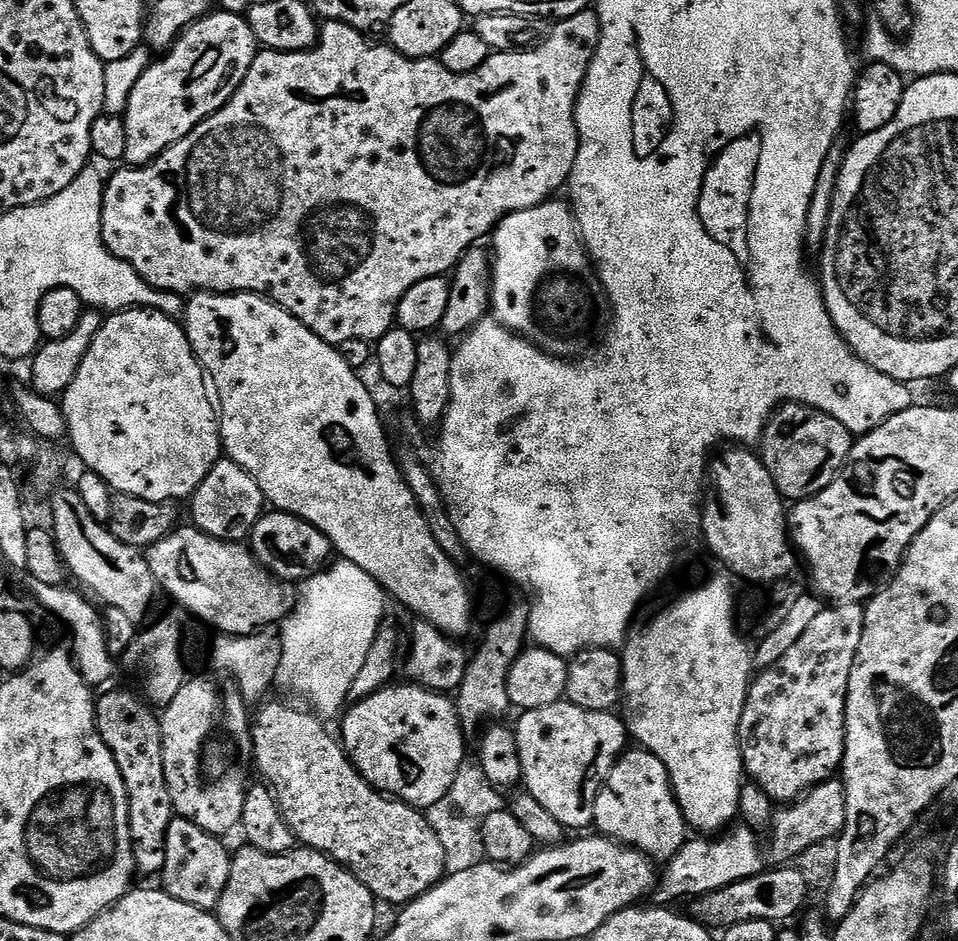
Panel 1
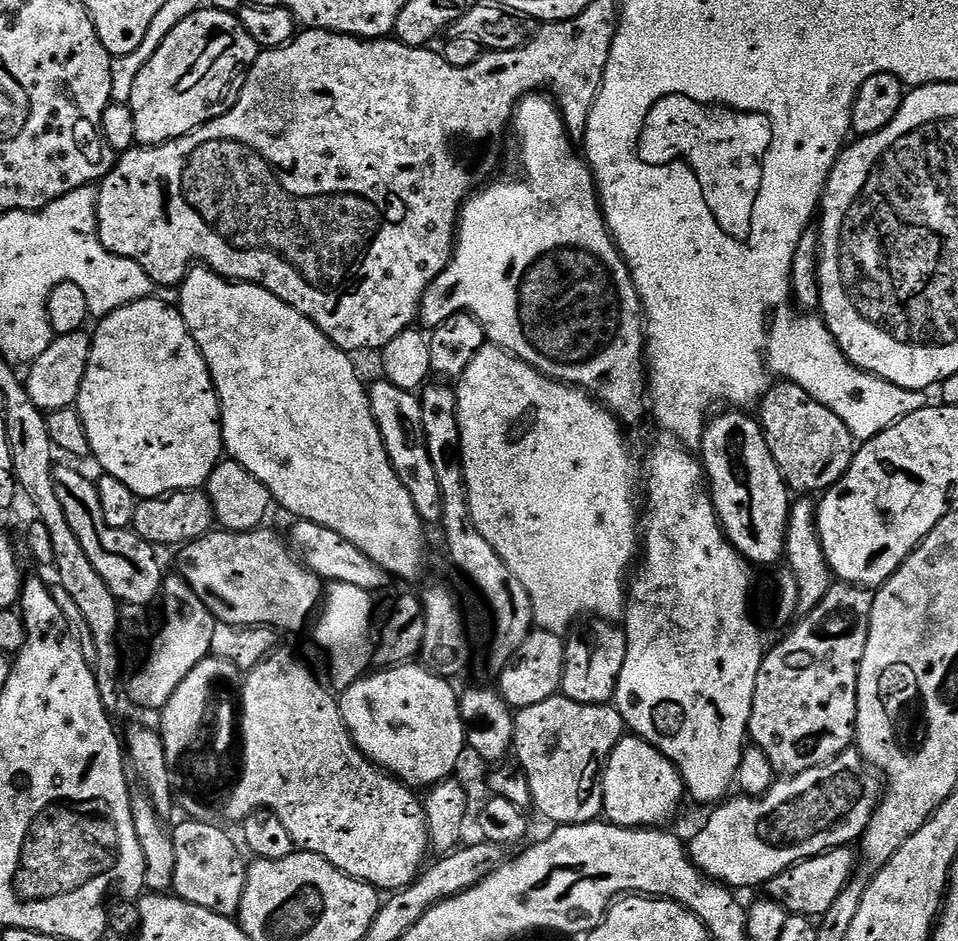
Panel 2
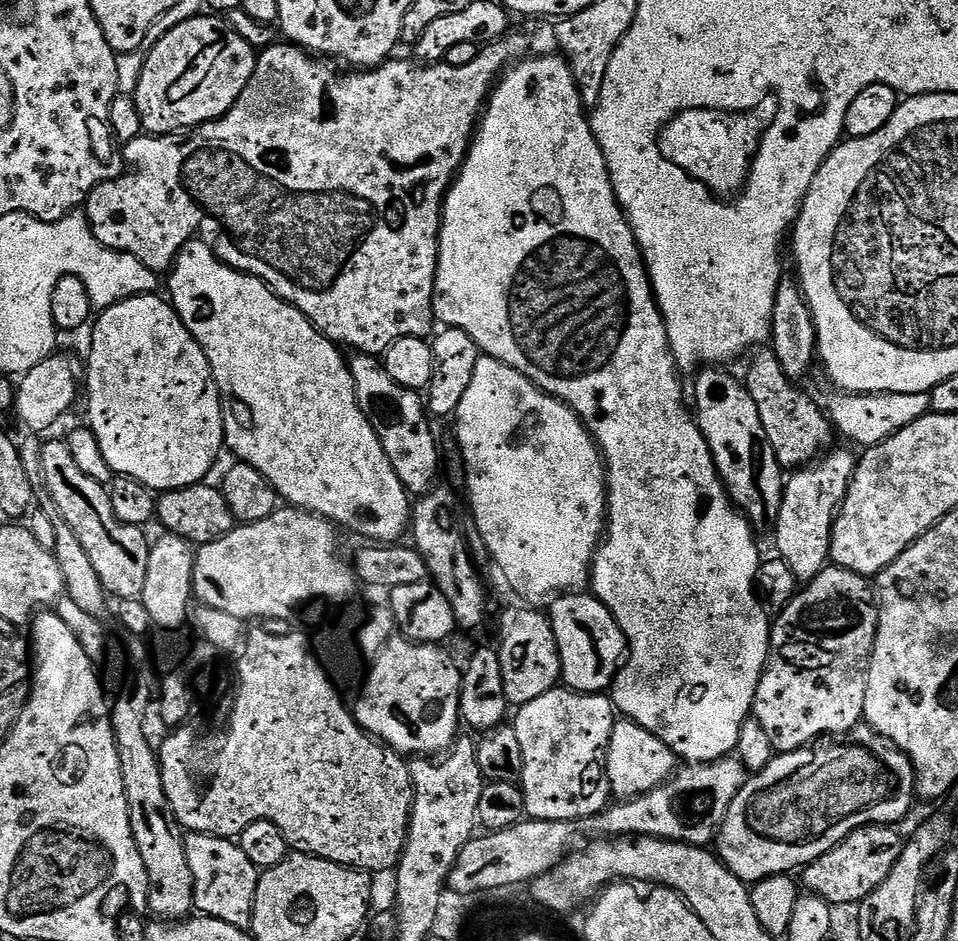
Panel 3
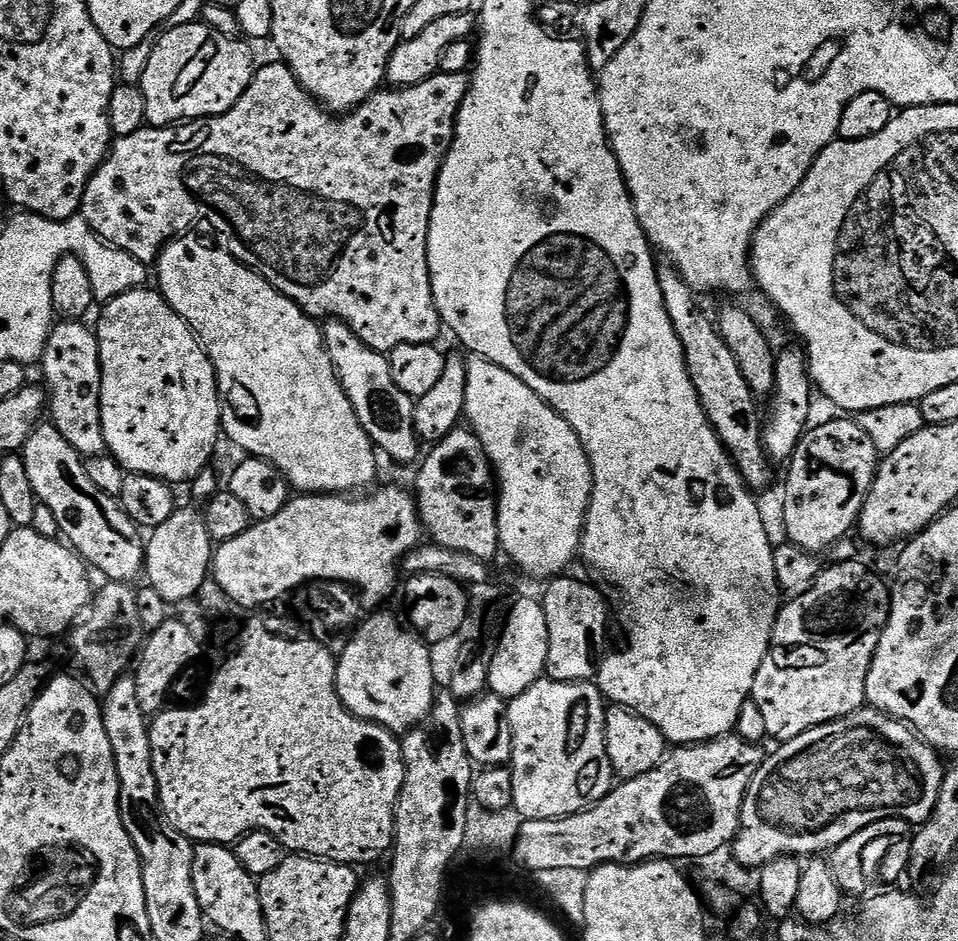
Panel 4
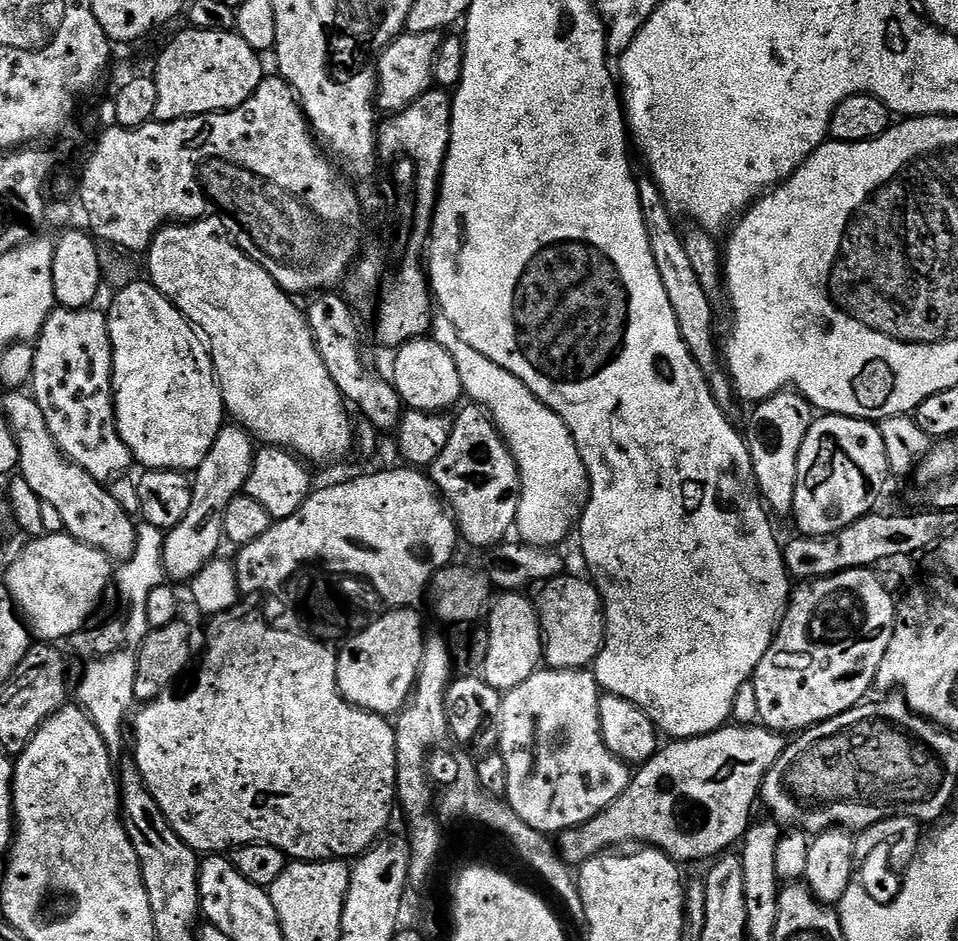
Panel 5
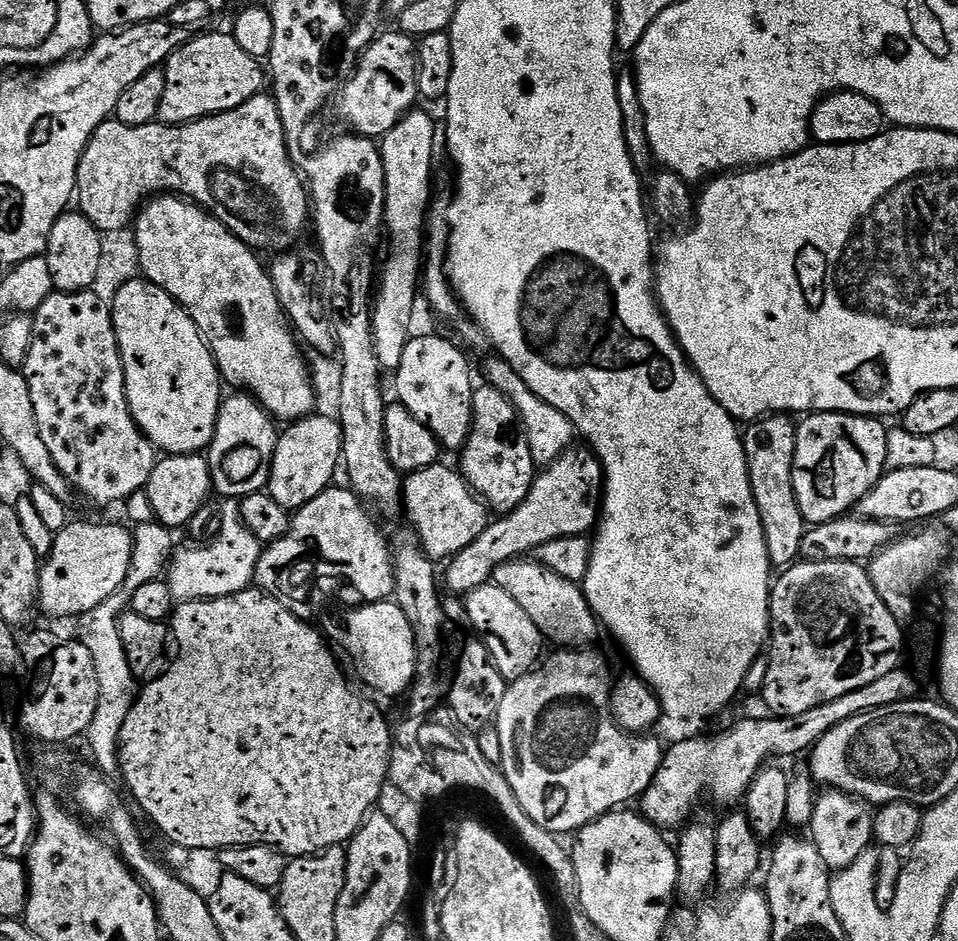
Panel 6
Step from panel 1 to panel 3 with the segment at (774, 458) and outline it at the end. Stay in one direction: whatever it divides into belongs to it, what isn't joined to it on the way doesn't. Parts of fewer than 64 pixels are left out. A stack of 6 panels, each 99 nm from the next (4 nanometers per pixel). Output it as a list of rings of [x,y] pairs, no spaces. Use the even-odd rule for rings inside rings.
[[[771,347],[758,348],[753,356],[744,383],[752,396],[758,413],[772,444],[779,464],[786,470],[796,470],[811,463],[832,443],[834,428],[827,413],[804,392],[795,381],[789,379],[780,366]]]

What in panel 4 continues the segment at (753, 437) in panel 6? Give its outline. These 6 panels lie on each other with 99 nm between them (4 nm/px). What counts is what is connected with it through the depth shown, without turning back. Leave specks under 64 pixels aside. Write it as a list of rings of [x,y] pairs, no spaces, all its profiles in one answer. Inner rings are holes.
[[[795,346],[796,348],[781,348],[777,351],[775,362],[775,382],[774,390],[770,401],[770,416],[765,419],[763,423],[762,443],[768,456],[773,460],[789,461],[794,450],[797,448],[797,442],[807,431],[809,425],[809,418],[812,412],[812,392],[814,396],[814,385],[809,374],[808,353],[804,351],[803,347]]]

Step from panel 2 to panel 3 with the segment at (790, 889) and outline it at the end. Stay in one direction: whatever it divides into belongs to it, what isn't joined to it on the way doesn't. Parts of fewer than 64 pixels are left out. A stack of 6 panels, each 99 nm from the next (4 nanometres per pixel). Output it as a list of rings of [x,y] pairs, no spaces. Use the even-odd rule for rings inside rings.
[[[868,824],[854,830],[841,844],[835,844],[829,852],[822,854],[813,864],[803,869],[803,887],[813,896],[821,896],[827,904],[856,903],[865,900],[882,882],[904,849],[905,837],[896,833],[895,827],[887,824]]]

